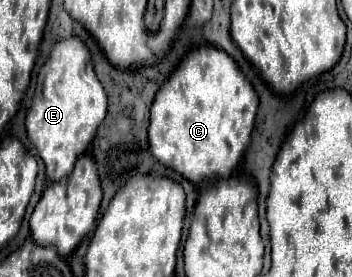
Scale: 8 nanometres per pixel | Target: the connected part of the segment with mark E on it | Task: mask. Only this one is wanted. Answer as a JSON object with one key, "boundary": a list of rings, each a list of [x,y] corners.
{"boundary":[[[78,36],[58,40],[38,72],[36,92],[26,114],[28,138],[44,160],[50,180],[62,180],[72,174],[76,158],[88,148],[104,116],[106,92],[94,74],[86,44]]]}

